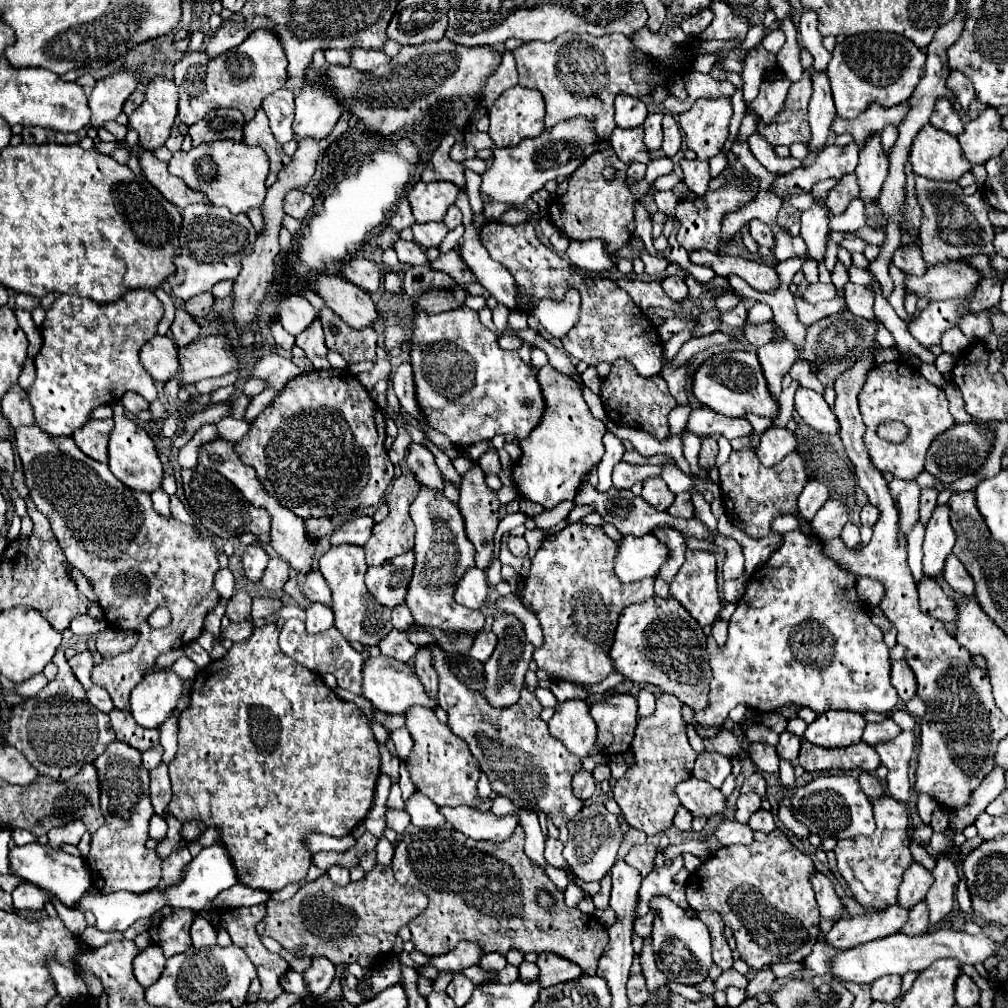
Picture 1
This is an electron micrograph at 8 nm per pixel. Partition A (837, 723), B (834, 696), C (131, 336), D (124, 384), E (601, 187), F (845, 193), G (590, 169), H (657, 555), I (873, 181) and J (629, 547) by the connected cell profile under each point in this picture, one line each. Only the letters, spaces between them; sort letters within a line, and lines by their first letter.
A
B
C D
E G
F
H J
I

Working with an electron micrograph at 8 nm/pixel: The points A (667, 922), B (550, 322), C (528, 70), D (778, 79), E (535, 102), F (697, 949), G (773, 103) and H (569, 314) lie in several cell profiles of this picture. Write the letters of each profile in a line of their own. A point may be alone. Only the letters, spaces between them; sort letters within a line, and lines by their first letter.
A F
B H
C
D G
E

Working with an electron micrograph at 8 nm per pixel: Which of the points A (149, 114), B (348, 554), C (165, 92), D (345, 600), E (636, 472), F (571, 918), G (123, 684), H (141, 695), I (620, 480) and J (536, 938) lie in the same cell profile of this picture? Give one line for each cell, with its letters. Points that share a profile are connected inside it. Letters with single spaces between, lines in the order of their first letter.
A C
B D
E I
F J
G
H

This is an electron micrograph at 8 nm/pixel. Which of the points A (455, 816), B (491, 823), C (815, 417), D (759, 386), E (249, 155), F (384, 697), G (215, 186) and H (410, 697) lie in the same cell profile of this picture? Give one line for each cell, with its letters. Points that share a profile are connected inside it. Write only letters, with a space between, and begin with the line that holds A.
A B
C
D
E G
F H

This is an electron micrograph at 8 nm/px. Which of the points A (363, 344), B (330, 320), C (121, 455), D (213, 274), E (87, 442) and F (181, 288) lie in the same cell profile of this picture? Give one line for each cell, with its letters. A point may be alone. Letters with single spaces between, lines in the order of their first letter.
A B
C
D F
E

